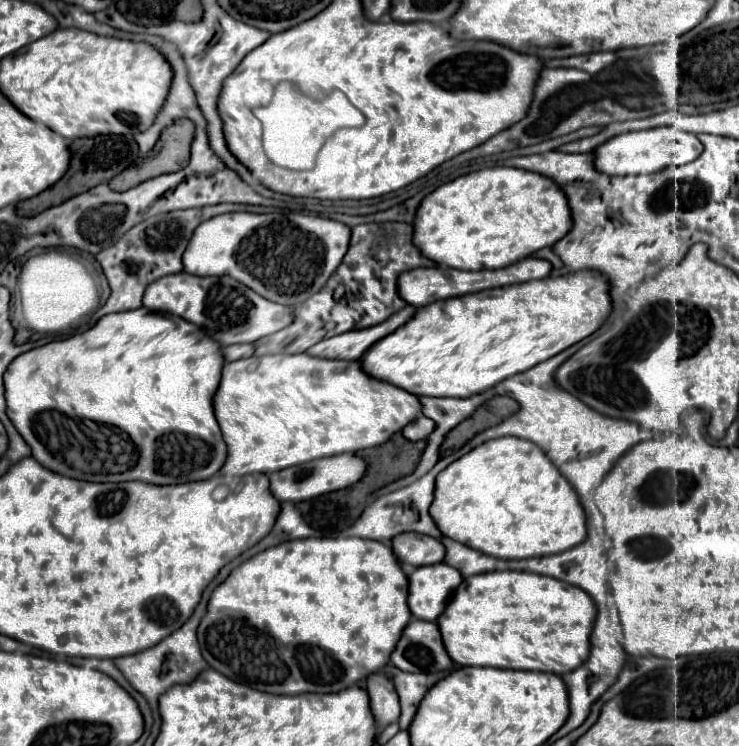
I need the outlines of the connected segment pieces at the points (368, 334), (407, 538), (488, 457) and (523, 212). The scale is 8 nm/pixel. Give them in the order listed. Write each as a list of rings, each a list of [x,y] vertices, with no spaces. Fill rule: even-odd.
[[[407,306],[397,314],[393,314],[387,322],[381,322],[379,326],[371,326],[367,330],[353,330],[347,334],[339,334],[335,338],[327,338],[311,346],[311,350],[305,350],[305,354],[327,358],[327,360],[357,360],[373,342],[381,340],[383,336],[399,328],[403,322],[407,322],[413,316],[413,312],[415,308]]]
[[[399,534],[391,540],[391,548],[395,556],[411,566],[427,566],[437,564],[445,556],[445,548],[437,538],[425,536],[425,534]]]
[[[513,436],[483,442],[439,472],[435,480],[431,518],[443,536],[503,560],[557,554],[585,540],[585,512],[575,490],[539,446]]]
[[[483,168],[465,176],[459,176],[435,192],[431,192],[415,214],[415,246],[423,250],[423,256],[435,264],[459,268],[459,270],[483,270],[483,268],[503,268],[515,264],[533,252],[553,246],[571,228],[571,212],[567,198],[559,186],[535,172],[519,168]]]

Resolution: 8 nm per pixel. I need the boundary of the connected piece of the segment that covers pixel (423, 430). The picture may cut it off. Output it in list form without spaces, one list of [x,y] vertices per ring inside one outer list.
[[[419,416],[419,418],[415,418],[415,422],[409,422],[409,424],[401,430],[401,434],[403,434],[403,438],[407,438],[407,440],[425,440],[425,438],[433,432],[433,428],[435,428],[435,422],[431,422],[431,420],[425,418],[425,416]]]

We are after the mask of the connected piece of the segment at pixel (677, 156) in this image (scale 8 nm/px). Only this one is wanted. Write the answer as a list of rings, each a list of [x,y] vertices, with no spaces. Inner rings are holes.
[[[661,126],[661,128],[651,128],[651,130],[625,132],[625,134],[609,138],[605,144],[593,150],[593,166],[597,172],[603,172],[607,176],[651,174],[673,164],[689,164],[701,154],[701,150],[703,146],[695,134],[681,132],[671,126]]]

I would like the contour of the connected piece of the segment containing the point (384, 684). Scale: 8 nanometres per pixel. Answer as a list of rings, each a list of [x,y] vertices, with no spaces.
[[[373,674],[367,680],[367,694],[371,702],[371,714],[375,718],[377,728],[385,728],[399,720],[401,708],[395,690],[391,688],[391,680],[381,674]]]

